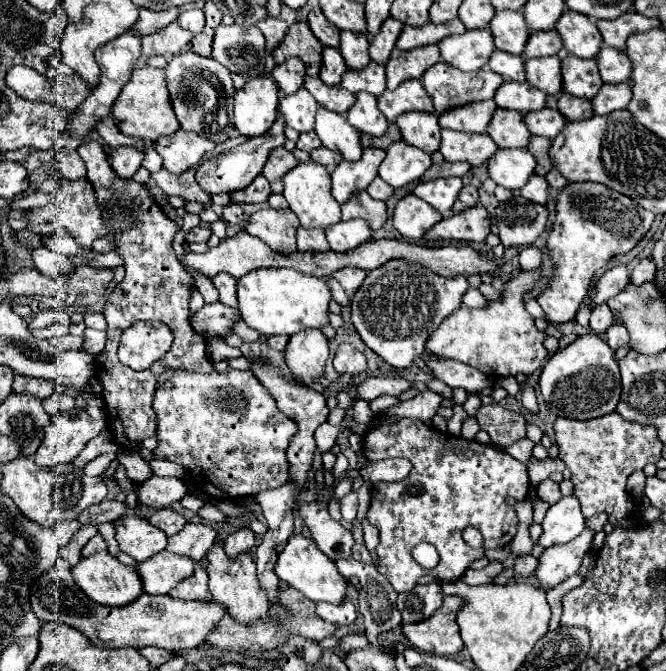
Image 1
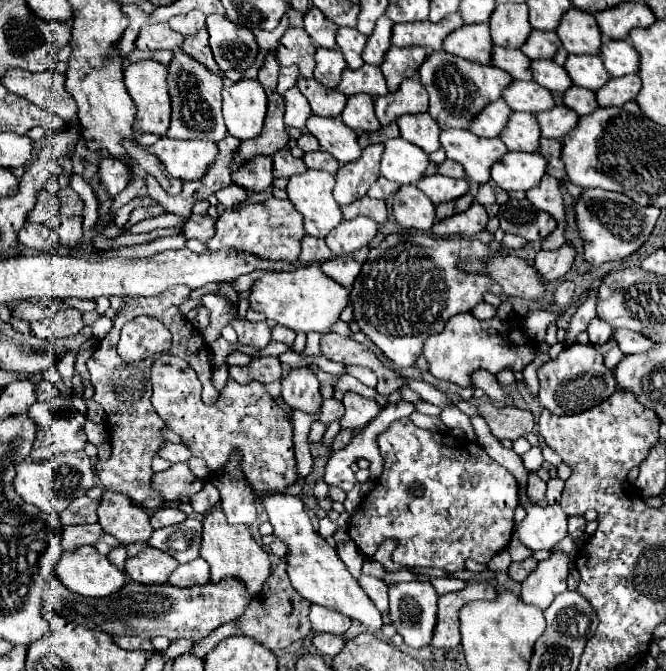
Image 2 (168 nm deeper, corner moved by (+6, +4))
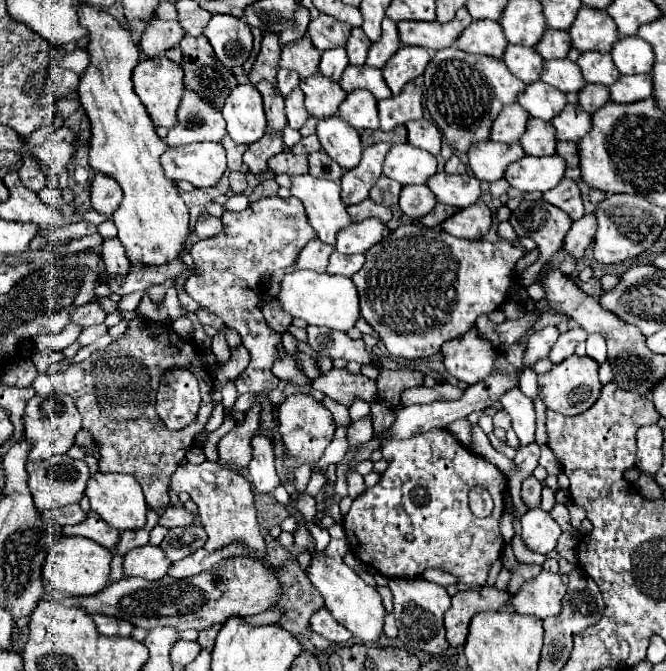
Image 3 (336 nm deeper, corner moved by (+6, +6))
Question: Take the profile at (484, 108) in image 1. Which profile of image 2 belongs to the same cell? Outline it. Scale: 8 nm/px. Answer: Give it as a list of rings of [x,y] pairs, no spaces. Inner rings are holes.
[[[498,99],[490,103],[490,107],[482,111],[482,115],[478,115],[478,119],[470,125],[470,131],[480,137],[500,137],[500,133],[508,123],[510,113],[512,109],[504,103],[504,99]]]

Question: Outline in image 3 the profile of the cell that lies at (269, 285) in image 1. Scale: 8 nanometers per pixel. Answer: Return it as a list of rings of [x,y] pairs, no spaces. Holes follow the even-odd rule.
[[[294,271],[286,273],[280,281],[278,301],[286,313],[292,317],[304,319],[308,325],[324,325],[338,331],[348,331],[354,327],[356,319],[360,317],[358,309],[358,293],[352,279],[342,275],[328,275],[328,273],[314,273],[314,271]]]

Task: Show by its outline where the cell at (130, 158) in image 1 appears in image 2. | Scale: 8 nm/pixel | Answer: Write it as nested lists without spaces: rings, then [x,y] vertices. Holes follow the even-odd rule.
[[[102,159],[100,161],[100,183],[102,187],[106,189],[106,193],[114,199],[114,195],[118,195],[126,185],[128,185],[128,179],[126,179],[126,167],[122,167],[122,163],[118,163],[116,159]]]

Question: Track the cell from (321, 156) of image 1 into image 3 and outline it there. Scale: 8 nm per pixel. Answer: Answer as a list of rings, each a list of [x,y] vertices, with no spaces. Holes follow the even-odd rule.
[[[324,151],[318,153],[310,153],[308,155],[310,161],[310,175],[312,177],[322,177],[322,179],[330,179],[330,181],[340,181],[340,177],[344,175],[344,169],[330,159]]]

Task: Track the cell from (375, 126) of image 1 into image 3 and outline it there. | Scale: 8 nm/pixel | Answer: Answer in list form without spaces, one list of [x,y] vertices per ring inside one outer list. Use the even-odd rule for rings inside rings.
[[[366,91],[348,93],[346,99],[340,103],[338,117],[350,123],[354,129],[378,129],[378,109],[374,95]]]

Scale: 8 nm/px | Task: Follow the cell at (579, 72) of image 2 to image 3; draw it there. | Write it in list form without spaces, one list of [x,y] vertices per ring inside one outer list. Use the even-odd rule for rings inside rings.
[[[582,53],[576,65],[580,67],[586,83],[600,83],[608,87],[620,77],[610,53]]]

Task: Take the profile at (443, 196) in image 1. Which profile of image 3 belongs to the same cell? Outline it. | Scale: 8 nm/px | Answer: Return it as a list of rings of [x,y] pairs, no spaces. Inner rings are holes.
[[[434,173],[426,183],[430,191],[436,195],[438,203],[456,205],[458,209],[472,205],[480,197],[480,181],[476,177],[464,175],[448,175],[448,173]]]

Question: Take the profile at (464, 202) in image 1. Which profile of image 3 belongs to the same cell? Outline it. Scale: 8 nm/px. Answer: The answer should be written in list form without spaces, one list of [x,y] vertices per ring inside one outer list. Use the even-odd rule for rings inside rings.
[[[436,203],[436,207],[432,209],[432,213],[428,213],[426,217],[422,217],[422,219],[420,219],[420,223],[422,223],[422,225],[426,225],[426,227],[436,227],[436,225],[440,225],[446,217],[450,217],[450,215],[452,215],[452,213],[456,213],[456,211],[458,211],[458,207]]]

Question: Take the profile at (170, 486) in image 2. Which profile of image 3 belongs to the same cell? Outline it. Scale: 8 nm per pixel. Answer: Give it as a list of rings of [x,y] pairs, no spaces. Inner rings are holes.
[[[204,461],[200,465],[184,463],[170,477],[170,491],[180,493],[188,491],[192,501],[198,505],[198,515],[202,519],[202,527],[208,533],[208,541],[204,545],[206,551],[218,551],[232,543],[240,543],[246,547],[246,557],[254,557],[258,561],[266,561],[266,541],[258,529],[256,509],[254,509],[254,493],[252,485],[246,477],[218,467],[218,463]]]

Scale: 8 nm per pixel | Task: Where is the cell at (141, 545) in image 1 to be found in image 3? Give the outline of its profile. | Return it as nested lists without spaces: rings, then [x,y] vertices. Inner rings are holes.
[[[96,473],[86,485],[86,497],[90,499],[90,509],[98,513],[110,527],[118,531],[136,531],[146,525],[146,501],[140,483],[126,473]]]

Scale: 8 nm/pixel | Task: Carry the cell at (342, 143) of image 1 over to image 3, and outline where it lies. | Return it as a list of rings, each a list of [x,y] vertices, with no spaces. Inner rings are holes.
[[[340,117],[320,119],[316,125],[316,135],[322,149],[344,169],[352,169],[360,163],[362,143],[354,127],[346,125]]]

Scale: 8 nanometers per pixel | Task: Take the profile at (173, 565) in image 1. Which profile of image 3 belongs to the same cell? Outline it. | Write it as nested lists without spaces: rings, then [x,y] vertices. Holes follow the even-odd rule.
[[[144,545],[144,547],[136,547],[132,549],[126,557],[124,557],[124,575],[136,575],[148,581],[156,581],[162,575],[168,573],[172,561],[162,553],[160,547],[154,545]]]

